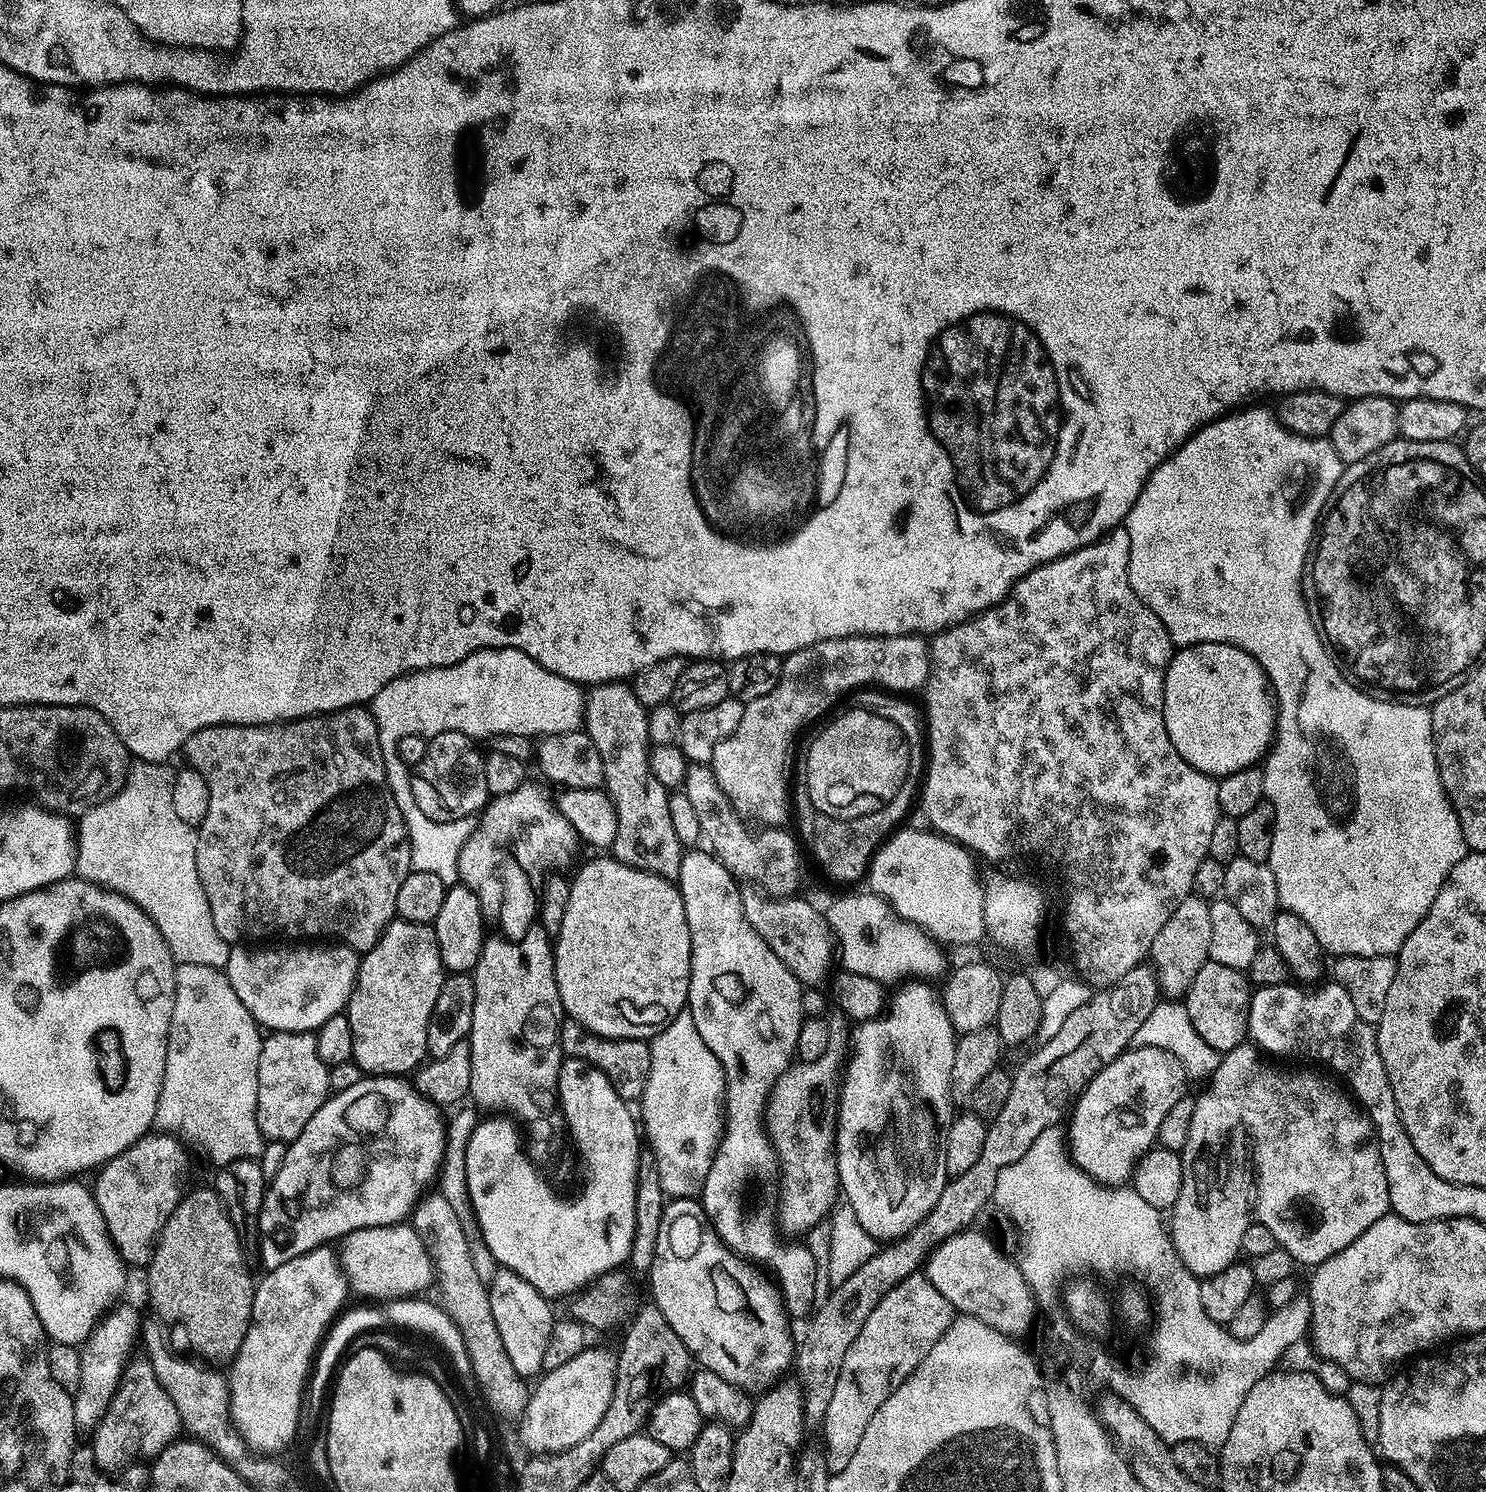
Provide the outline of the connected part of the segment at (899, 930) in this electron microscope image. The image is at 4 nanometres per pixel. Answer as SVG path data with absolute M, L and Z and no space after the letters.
M860 890L849 891L852 892L849 896L840 896L829 908L823 909L824 917L832 928L839 963L841 960L844 970L881 982L899 981L901 978L932 978L928 976L936 976L940 971L945 971L945 949L941 945L919 926L897 915L875 892L856 891Z

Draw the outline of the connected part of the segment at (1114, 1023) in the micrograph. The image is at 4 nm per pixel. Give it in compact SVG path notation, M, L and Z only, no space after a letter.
M1144 962L1134 970L1122 974L1122 978L1116 984L1093 991L1089 995L1086 1006L1078 1006L1078 1010L1074 1010L1074 1014L1070 1014L1070 1018L1062 1022L1058 1034L1054 1034L1054 1038L1043 1041L1039 1045L1040 1049L1033 1056L1026 1057L1017 1072L1011 1073L1010 1094L1006 1097L1002 1111L988 1124L986 1146L982 1146L982 1154L975 1160L974 1166L970 1166L966 1174L958 1174L949 1179L942 1194L938 1194L938 1202L934 1202L934 1210L930 1210L926 1218L922 1218L922 1222L914 1226L914 1230L910 1230L898 1240L877 1247L874 1258L868 1259L860 1269L854 1270L854 1274L850 1274L846 1282L835 1285L831 1289L832 1293L829 1294L828 1301L824 1305L821 1303L811 1313L807 1321L809 1322L808 1329L804 1332L804 1341L801 1344L799 1341L798 1351L794 1356L794 1368L795 1371L800 1371L798 1378L804 1389L805 1419L809 1425L823 1425L826 1406L830 1406L834 1386L838 1386L838 1374L842 1374L842 1361L846 1358L846 1350L850 1350L854 1338L858 1338L862 1326L866 1326L866 1318L870 1318L874 1306L878 1306L878 1302L882 1302L882 1298L886 1298L886 1294L890 1294L890 1290L894 1290L898 1282L902 1282L907 1276L917 1275L923 1269L933 1248L937 1248L946 1238L971 1229L975 1225L972 1223L979 1218L980 1211L992 1204L994 1186L998 1186L998 1174L1002 1174L1006 1166L1018 1162L1018 1158L1022 1158L1022 1154L1030 1150L1034 1138L1038 1138L1042 1130L1057 1127L1065 1119L1070 1105L1091 1082L1094 1074L1101 1072L1106 1065L1114 1062L1114 1058L1118 1058L1123 1052L1133 1047L1132 1039L1134 1034L1138 1034L1138 1026L1146 1022L1150 1010L1154 1010L1154 1006L1160 1003L1161 999L1160 979L1156 976L1156 970Z

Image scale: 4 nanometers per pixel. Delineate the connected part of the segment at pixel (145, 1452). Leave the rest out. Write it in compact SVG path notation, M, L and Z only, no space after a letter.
M147 1359L134 1360L125 1367L121 1382L116 1388L116 1393L112 1395L112 1401L109 1402L104 1416L91 1433L91 1436L93 1436L90 1440L90 1447L94 1450L96 1464L102 1470L108 1470L108 1467L120 1470L141 1458L155 1458L160 1455L162 1450L169 1448L182 1432L178 1406L174 1404L174 1398L170 1398L170 1394L162 1386L162 1382L158 1382L151 1363Z

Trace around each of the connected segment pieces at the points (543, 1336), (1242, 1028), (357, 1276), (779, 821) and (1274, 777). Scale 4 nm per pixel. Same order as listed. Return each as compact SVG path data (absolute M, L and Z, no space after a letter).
M500 1270L488 1291L490 1310L494 1313L494 1323L498 1325L498 1334L502 1334L502 1346L514 1362L514 1370L525 1378L541 1375L546 1358L546 1346L550 1343L550 1330L554 1323L549 1297L542 1295L526 1278L516 1272Z
M1207 960L1202 970L1198 970L1194 982L1190 982L1182 1002L1190 1014L1190 1022L1194 1022L1194 1030L1198 1030L1198 1035L1214 1046L1214 1050L1223 1054L1245 1043L1253 991L1253 985L1241 969Z
M407 1223L387 1224L354 1230L343 1237L344 1250L340 1252L341 1265L345 1269L351 1291L369 1296L369 1301L389 1302L413 1294L424 1294L434 1284L432 1260L428 1257L422 1238Z
M913 634L911 636L839 636L833 640L823 640L822 642L814 642L810 646L806 646L797 652L791 652L789 656L783 657L784 665L782 666L782 678L778 682L778 686L774 686L774 690L770 690L770 694L765 694L762 698L754 698L754 702L744 705L744 713L742 714L742 722L738 724L738 730L734 730L734 734L730 734L730 738L726 738L718 744L714 750L714 758L711 762L712 773L716 776L718 786L722 786L722 790L726 794L726 798L735 807L741 816L749 821L761 820L759 823L764 826L784 826L790 820L790 772L788 768L788 755L792 752L792 743L796 740L796 735L800 732L803 724L808 724L811 720L816 720L831 704L840 704L849 694L869 686L875 686L881 690L887 690L892 694L912 694L908 692L919 693L921 689L927 685L929 677L932 675L932 657L930 655L930 644L923 635Z
M1244 406L1239 410L1233 410L1210 423L1196 429L1183 444L1174 452L1170 452L1168 456L1160 463L1157 468L1150 474L1150 478L1142 486L1142 490L1138 494L1138 498L1134 502L1134 506L1130 510L1126 521L1126 527L1130 534L1130 562L1128 563L1128 577L1130 578L1130 586L1134 590L1134 594L1138 594L1138 598L1144 605L1162 622L1162 626L1166 626L1166 630L1170 634L1173 645L1187 646L1190 644L1211 644L1219 642L1229 644L1238 650L1246 650L1246 654L1250 654L1250 658L1254 658L1258 662L1258 666L1264 668L1264 672L1268 676L1268 683L1274 693L1274 703L1276 705L1276 734L1272 737L1272 746L1270 751L1265 755L1262 761L1264 769L1264 799L1268 800L1274 806L1274 843L1270 845L1270 858L1267 865L1269 870L1274 874L1274 882L1278 886L1278 898L1280 899L1280 908L1285 912L1293 912L1298 914L1298 918L1302 918L1302 922L1306 922L1306 926L1310 926L1310 930L1314 930L1314 938L1318 938L1321 949L1325 953L1329 952L1329 957L1337 956L1361 956L1362 958L1374 958L1375 956L1395 957L1399 952L1402 942L1406 942L1406 938L1410 938L1410 930L1414 930L1414 926L1418 926L1418 922L1422 922L1422 918L1426 918L1426 914L1430 910L1430 906L1434 906L1434 898L1438 898L1438 894L1442 890L1442 886L1446 882L1446 878L1450 874L1450 870L1454 870L1454 866L1458 866L1458 862L1462 862L1462 858L1468 855L1470 849L1468 843L1462 838L1462 826L1458 826L1458 814L1454 810L1454 806L1450 802L1450 798L1446 794L1446 790L1442 786L1442 778L1440 771L1436 765L1436 747L1432 744L1432 713L1427 707L1419 704L1395 704L1394 702L1386 702L1379 700L1373 696L1368 696L1362 690L1358 690L1350 682L1346 682L1346 678L1340 673L1340 667L1336 665L1330 658L1330 654L1326 650L1326 646L1322 642L1322 638L1314 630L1314 622L1310 618L1310 610L1308 603L1304 600L1304 574L1306 565L1310 560L1310 553L1314 548L1314 537L1318 532L1318 525L1328 507L1328 501L1332 498L1332 491L1338 482L1338 478L1344 473L1345 463L1338 458L1338 454L1334 450L1331 439L1321 438L1319 436L1303 436L1291 432L1288 428L1280 425L1280 419L1276 416L1275 411L1264 408L1248 408L1252 406Z

